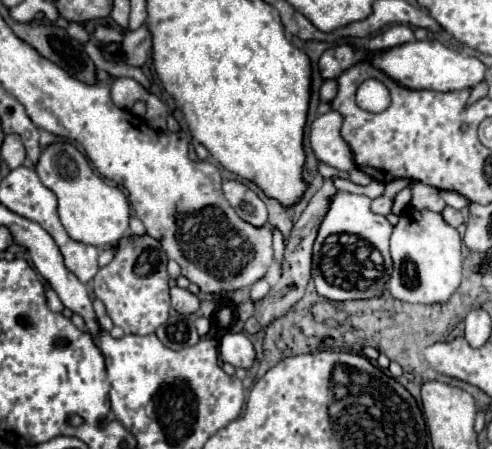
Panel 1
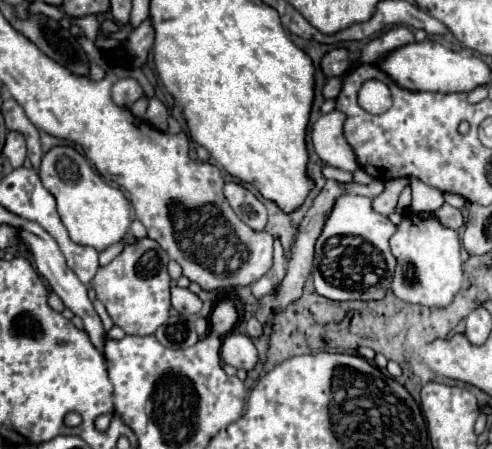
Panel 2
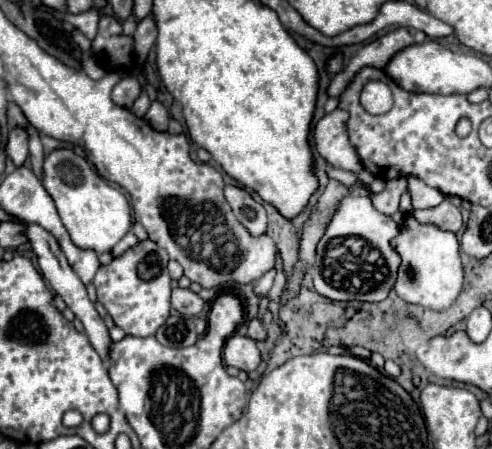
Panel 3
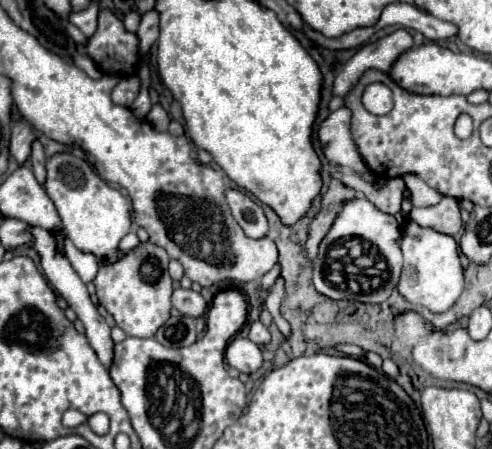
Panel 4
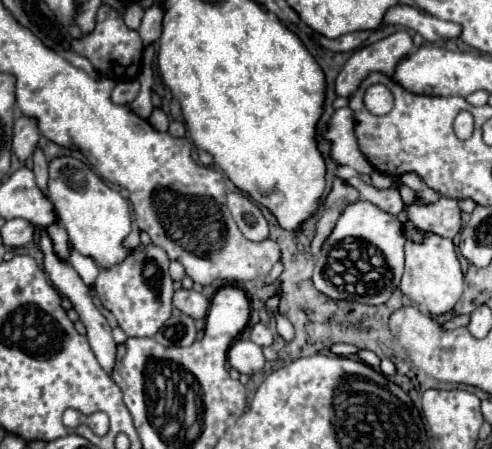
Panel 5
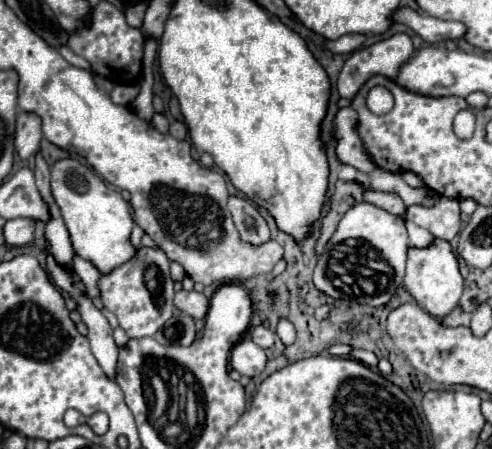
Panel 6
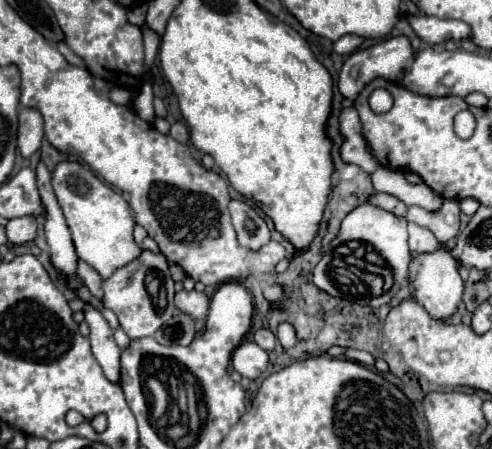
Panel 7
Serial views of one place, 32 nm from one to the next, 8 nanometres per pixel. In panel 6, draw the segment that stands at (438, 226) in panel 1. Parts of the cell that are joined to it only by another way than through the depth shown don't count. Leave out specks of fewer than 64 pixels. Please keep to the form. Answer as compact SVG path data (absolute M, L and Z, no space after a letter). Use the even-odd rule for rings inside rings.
M434 238L432 244L426 248L408 248L408 262L406 262L406 274L402 286L418 302L418 306L428 314L432 314L434 318L448 316L458 306L464 286L464 278L460 274L458 258L452 250L452 244Z

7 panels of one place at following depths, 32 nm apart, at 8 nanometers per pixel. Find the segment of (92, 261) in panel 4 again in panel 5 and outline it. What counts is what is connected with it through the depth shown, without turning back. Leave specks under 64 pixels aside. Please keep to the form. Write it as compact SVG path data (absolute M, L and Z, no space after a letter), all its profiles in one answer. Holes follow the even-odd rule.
M68 244L68 248L70 248L70 256L68 256L68 262L72 264L72 268L80 274L80 278L84 280L84 284L86 286L90 286L94 280L96 280L96 276L98 276L98 264L94 262L94 258L90 258L90 256L84 256L84 254L80 254L72 244Z

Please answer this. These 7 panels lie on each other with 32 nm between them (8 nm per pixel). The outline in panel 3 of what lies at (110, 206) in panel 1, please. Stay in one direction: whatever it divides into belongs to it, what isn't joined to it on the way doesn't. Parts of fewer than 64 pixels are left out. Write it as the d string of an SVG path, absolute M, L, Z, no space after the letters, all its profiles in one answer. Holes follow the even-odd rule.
M70 148L52 150L44 158L42 166L42 184L48 194L54 198L58 214L78 248L92 248L94 252L102 254L110 250L128 230L132 224L130 202L118 190L106 184L88 164L84 158L74 154Z

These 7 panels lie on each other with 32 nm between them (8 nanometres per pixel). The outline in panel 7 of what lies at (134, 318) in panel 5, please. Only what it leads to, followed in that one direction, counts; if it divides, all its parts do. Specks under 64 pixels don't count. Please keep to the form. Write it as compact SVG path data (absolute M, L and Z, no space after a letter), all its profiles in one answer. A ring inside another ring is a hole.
M144 248L136 260L118 268L110 278L104 278L102 290L104 306L118 316L122 330L130 338L152 336L174 314L174 282L170 278L168 260L162 252Z

